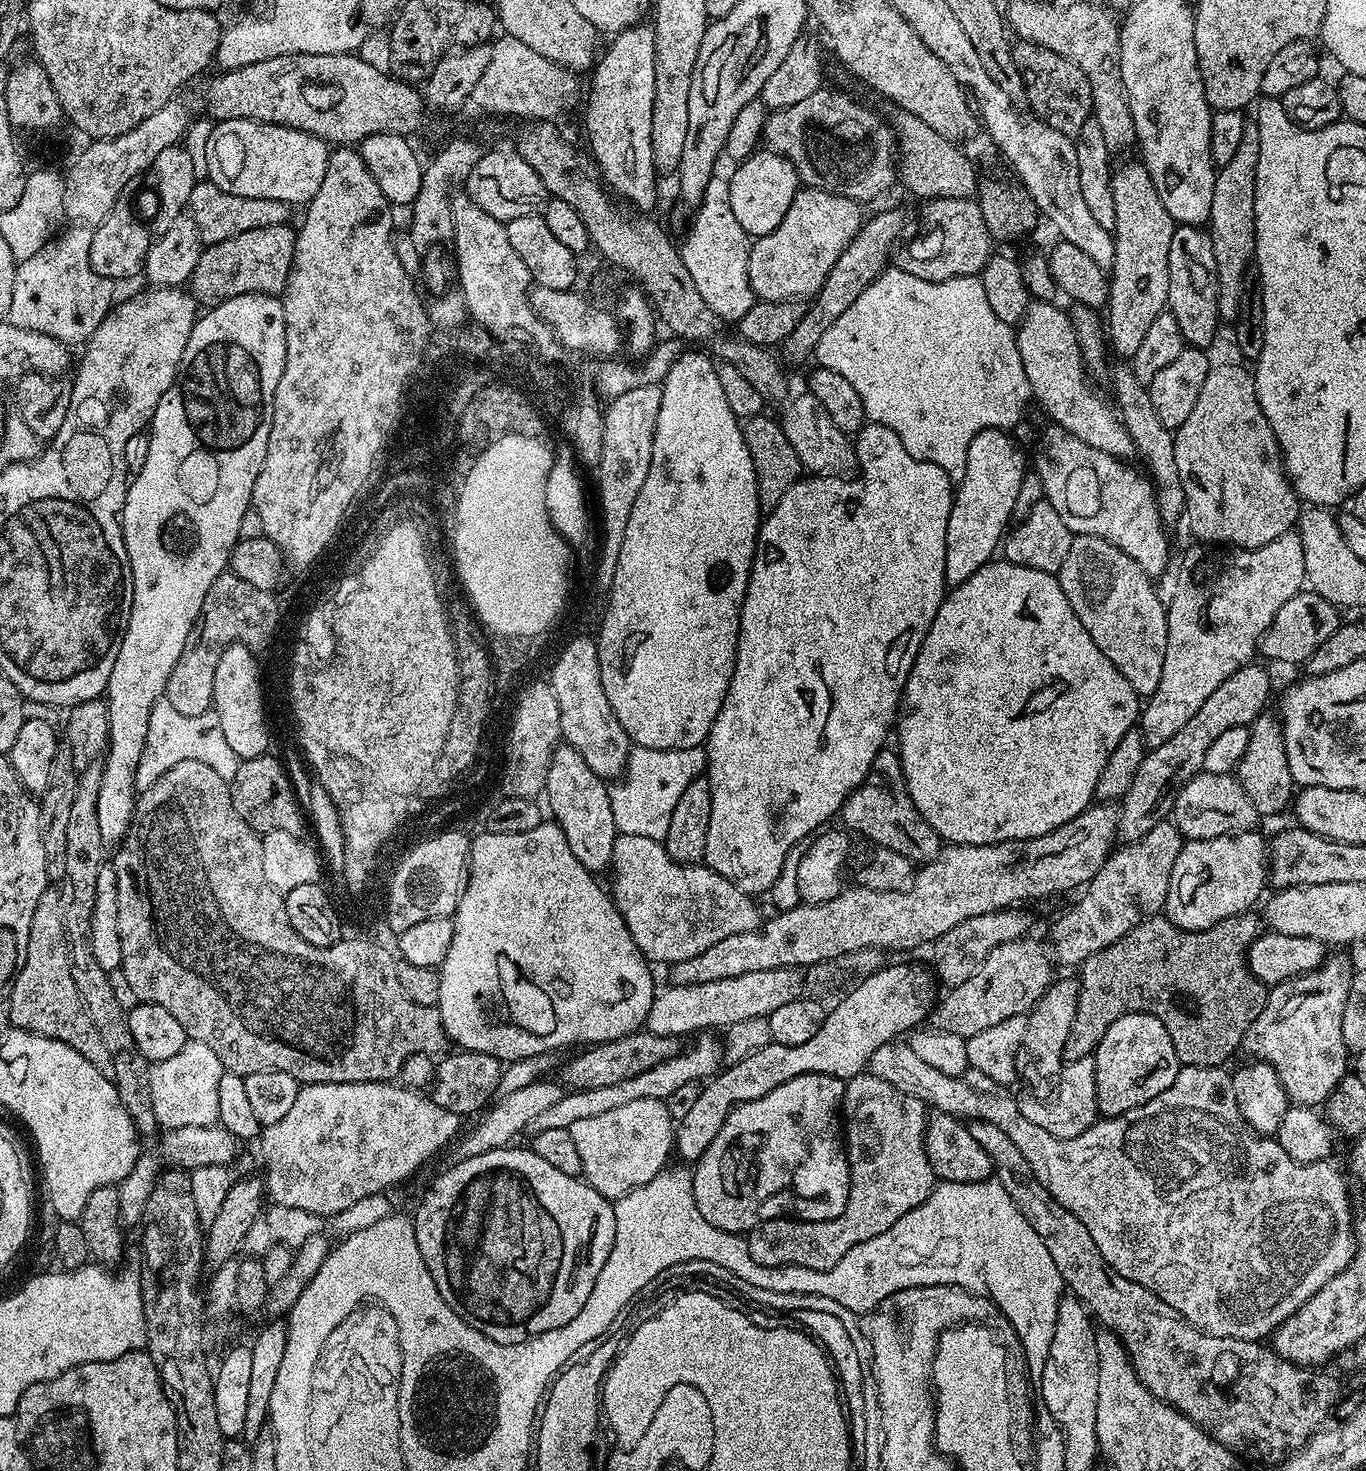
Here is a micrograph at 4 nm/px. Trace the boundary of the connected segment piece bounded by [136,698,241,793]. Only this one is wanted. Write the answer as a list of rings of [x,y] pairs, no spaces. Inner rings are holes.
[[[161,698],[150,710],[146,742],[142,746],[142,756],[136,766],[137,793],[154,786],[154,782],[158,782],[158,778],[162,778],[162,774],[166,774],[170,766],[178,766],[178,762],[191,760],[206,762],[206,766],[214,766],[214,770],[218,770],[218,774],[222,774],[222,778],[229,782],[234,778],[241,762],[240,756],[234,754],[234,750],[230,750],[215,711],[209,710],[197,716],[181,714],[179,710],[174,710],[174,706],[170,706],[168,700]]]

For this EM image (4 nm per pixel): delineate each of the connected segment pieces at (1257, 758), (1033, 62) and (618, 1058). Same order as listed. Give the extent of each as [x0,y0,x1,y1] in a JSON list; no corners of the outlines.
[[1234,710,1294,818],[1012,42,1092,138],[558,1030,682,1089]]

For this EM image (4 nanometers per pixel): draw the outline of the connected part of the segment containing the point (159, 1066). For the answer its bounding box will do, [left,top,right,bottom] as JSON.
[150,1041,225,1130]

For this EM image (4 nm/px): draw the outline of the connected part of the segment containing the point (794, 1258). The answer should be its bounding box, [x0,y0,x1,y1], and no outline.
[746,1070,937,1272]

